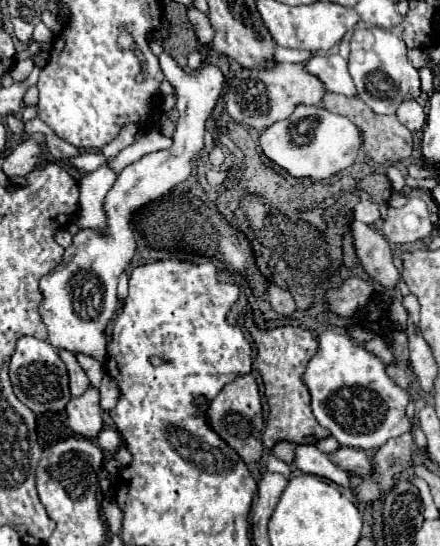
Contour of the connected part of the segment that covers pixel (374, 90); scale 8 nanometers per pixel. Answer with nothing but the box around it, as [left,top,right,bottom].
[349,28,421,114]

